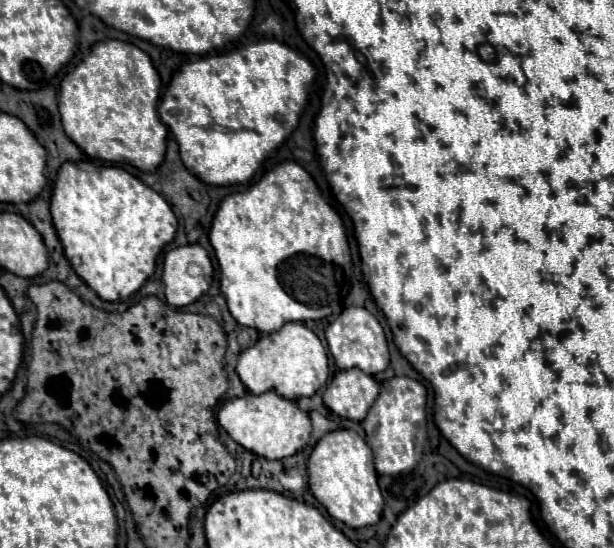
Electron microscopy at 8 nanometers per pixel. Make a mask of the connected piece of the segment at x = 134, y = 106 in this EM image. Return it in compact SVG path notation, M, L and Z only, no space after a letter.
M108 39L92 47L90 55L64 77L58 109L66 135L86 155L126 163L140 171L154 171L166 153L168 129L158 117L160 77L150 57L132 43Z

